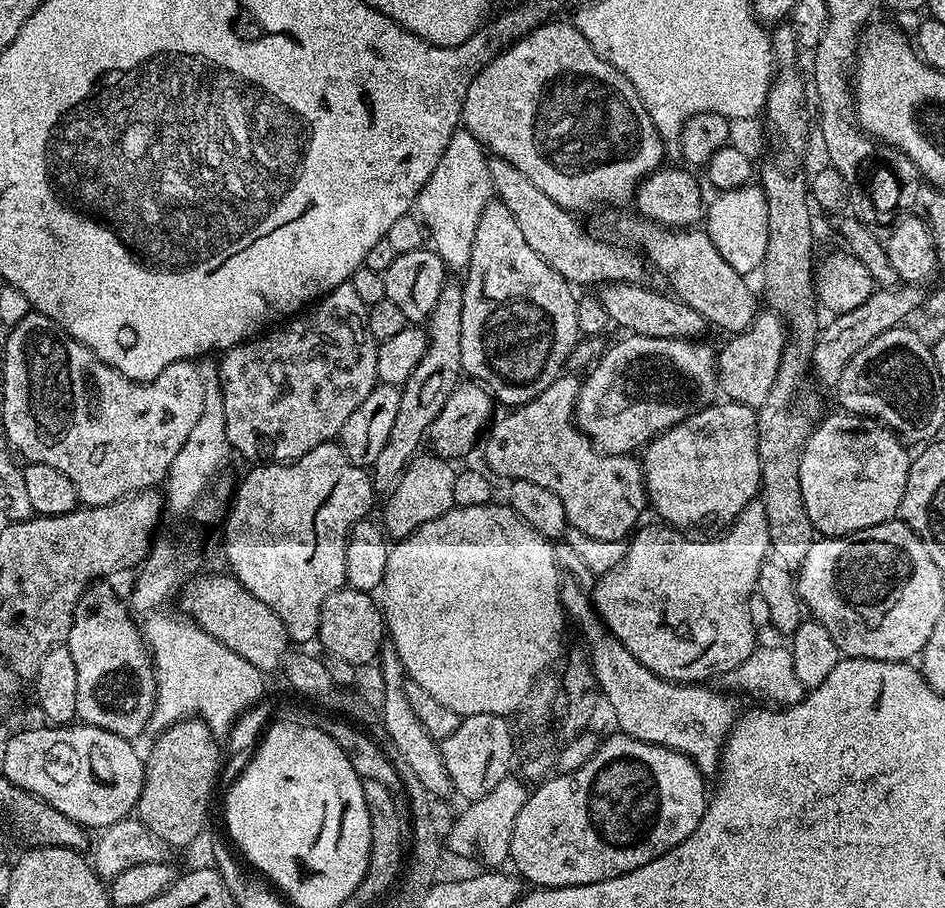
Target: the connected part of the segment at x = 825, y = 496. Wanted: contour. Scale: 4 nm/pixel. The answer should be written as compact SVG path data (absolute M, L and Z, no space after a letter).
M825 415L821 419L806 442L800 459L802 502L806 502L806 514L810 514L813 529L824 538L849 536L852 532L893 519L899 513L902 494L906 490L906 478L912 465L912 456L907 452L909 449L905 441L891 428L868 416L839 415Z

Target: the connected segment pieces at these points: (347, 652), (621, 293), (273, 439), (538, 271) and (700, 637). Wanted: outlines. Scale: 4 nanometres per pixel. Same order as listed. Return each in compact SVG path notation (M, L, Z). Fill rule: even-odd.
M345 586L322 602L318 644L328 651L329 657L337 656L342 658L342 662L357 666L368 664L371 660L373 663L379 657L386 640L386 629L381 605L377 601L375 604L372 599L367 592Z
M605 284L598 295L602 306L606 306L606 314L613 325L625 328L625 333L646 338L674 338L695 340L703 337L706 321L694 306L686 306L686 302L677 300L675 295L667 291L655 292L652 288L644 288L639 284Z
M349 282L339 284L334 291L329 292L326 296L321 296L311 306L303 309L299 314L285 319L279 326L265 331L259 338L245 340L244 343L235 344L233 348L227 349L219 357L221 360L218 360L218 371L220 373L220 389L222 390L222 410L226 414L226 438L229 449L235 455L237 452L238 455L252 460L248 462L286 464L290 460L302 458L302 454L310 454L310 450L314 450L314 446L322 446L335 441L339 437L342 426L346 426L346 418L350 418L350 414L354 414L354 410L358 410L358 405L365 400L366 394L370 394L370 390L376 388L378 383L376 378L377 347L378 341L373 338L368 329L368 305L362 302L361 296Z
M495 198L491 199L485 209L481 212L478 219L478 228L474 233L473 252L470 254L469 264L466 269L468 277L462 280L464 285L464 297L462 298L462 369L468 372L473 381L483 384L489 392L492 393L493 401L500 400L504 406L515 406L517 404L525 404L534 398L538 398L542 394L542 390L546 390L546 386L550 386L550 382L554 382L565 371L570 354L575 350L578 341L581 339L582 333L578 330L578 306L576 305L578 296L573 285L562 278L562 274L558 274L558 270L554 270L550 266L546 266L546 262L542 262L542 258L538 258L538 254L534 254L534 250L526 243L526 238L522 234L522 230L518 227L518 222L514 222L514 214L510 214L510 210L506 210L506 206L502 201Z
M760 498L751 500L742 510L742 514L738 514L738 518L721 531L724 533L714 537L713 540L691 540L688 537L691 535L685 534L679 528L673 528L663 522L655 523L648 525L645 523L643 526L637 527L634 535L627 541L622 562L618 562L618 566L603 573L595 581L592 590L592 604L596 608L596 613L600 615L600 619L608 627L608 631L620 639L622 646L626 646L626 650L630 650L630 654L634 654L637 662L646 666L654 674L658 674L663 680L708 682L711 676L720 676L723 672L724 675L731 674L738 666L742 666L742 662L746 662L746 658L750 658L752 651L758 647L758 639L756 640L758 630L750 622L750 606L747 605L747 602L756 592L758 574L770 556L770 530L766 522L763 501Z

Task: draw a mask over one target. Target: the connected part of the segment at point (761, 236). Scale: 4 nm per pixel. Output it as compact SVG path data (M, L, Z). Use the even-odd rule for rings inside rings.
M747 184L734 190L719 193L707 205L704 228L714 243L718 254L738 273L750 276L763 267L769 223L764 189L756 184Z

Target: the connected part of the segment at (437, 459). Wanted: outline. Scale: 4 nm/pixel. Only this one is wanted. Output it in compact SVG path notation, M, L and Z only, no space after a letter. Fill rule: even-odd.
M420 454L404 469L387 493L388 501L384 504L384 520L382 527L393 541L405 540L410 533L418 530L426 522L434 522L442 514L454 507L455 467L451 468L449 461L435 454Z

